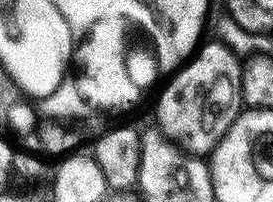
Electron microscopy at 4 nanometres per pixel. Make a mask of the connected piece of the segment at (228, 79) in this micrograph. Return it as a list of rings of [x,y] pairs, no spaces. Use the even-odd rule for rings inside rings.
[[[218,40],[204,41],[197,53],[166,79],[167,87],[159,94],[155,114],[159,117],[158,129],[185,154],[207,156],[225,136],[225,132],[238,120],[245,103],[241,92],[243,67],[241,58]]]

